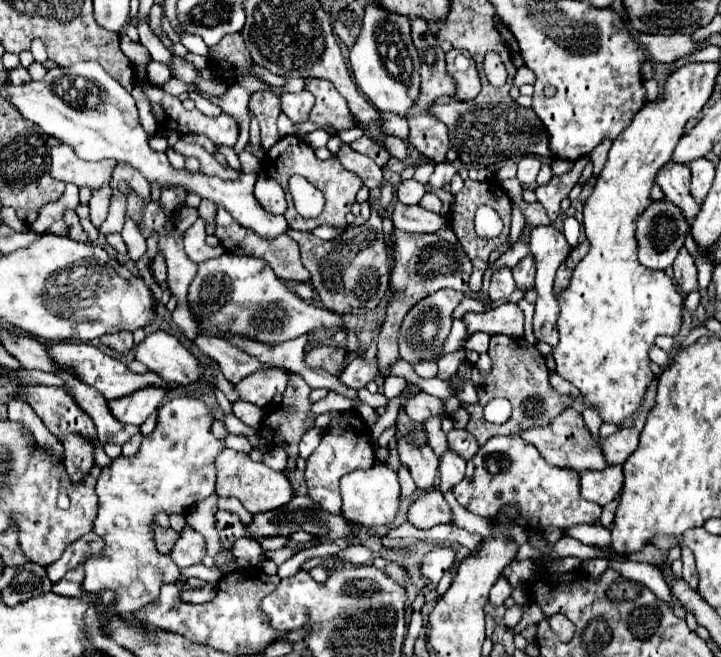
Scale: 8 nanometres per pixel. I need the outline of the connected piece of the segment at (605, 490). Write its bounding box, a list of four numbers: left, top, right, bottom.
[580,465,624,505]

